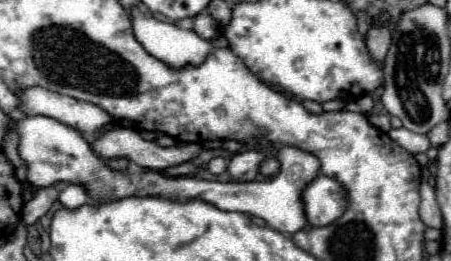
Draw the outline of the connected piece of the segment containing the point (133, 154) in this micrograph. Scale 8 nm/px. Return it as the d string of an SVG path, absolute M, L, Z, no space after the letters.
M119 126L115 130L105 132L91 146L105 160L125 156L131 162L153 168L153 170L165 170L169 166L179 166L183 162L197 158L203 150L201 144L177 144L171 148L163 148L157 142L143 140L137 130L119 128Z

